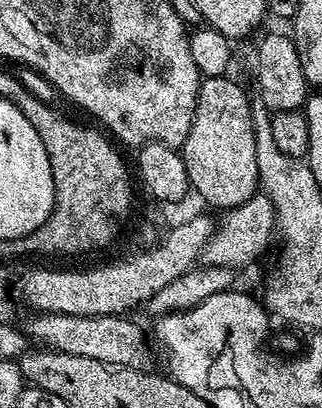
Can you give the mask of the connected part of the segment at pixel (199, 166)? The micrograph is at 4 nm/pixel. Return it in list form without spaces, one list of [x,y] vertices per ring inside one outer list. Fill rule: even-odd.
[[[219,75],[201,82],[182,154],[191,190],[197,191],[212,207],[241,206],[258,191],[258,153],[254,153],[250,95],[232,77]]]

